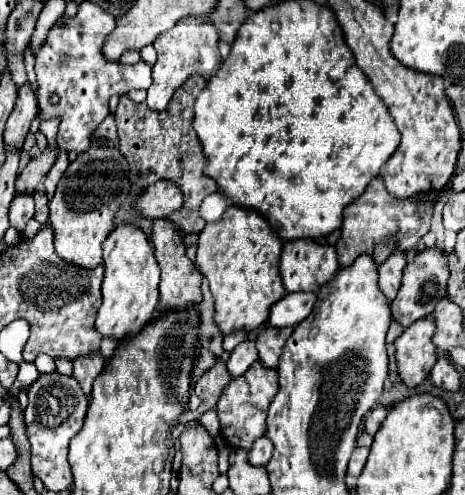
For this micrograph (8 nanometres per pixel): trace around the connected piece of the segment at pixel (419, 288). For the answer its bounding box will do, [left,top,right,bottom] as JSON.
[391,248,449,328]

